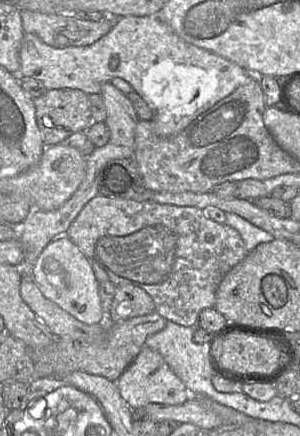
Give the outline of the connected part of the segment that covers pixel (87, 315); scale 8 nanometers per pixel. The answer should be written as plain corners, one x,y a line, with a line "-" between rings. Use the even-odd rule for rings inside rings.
66,235
60,236
52,240
38,257
32,279
47,299
80,322
94,325
103,316
98,281
88,259

